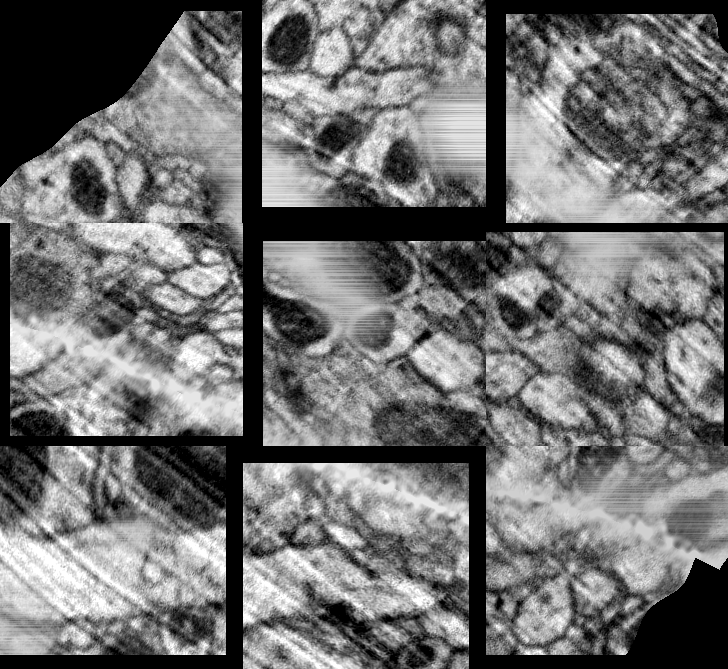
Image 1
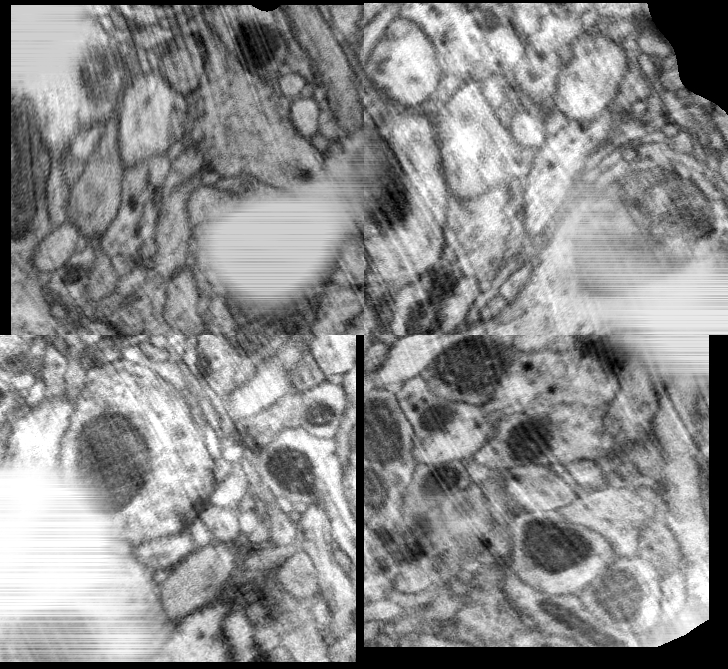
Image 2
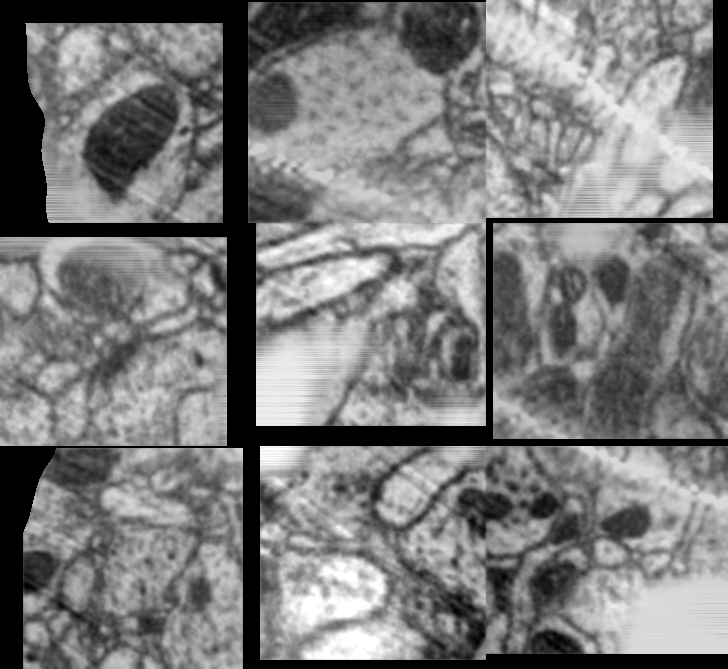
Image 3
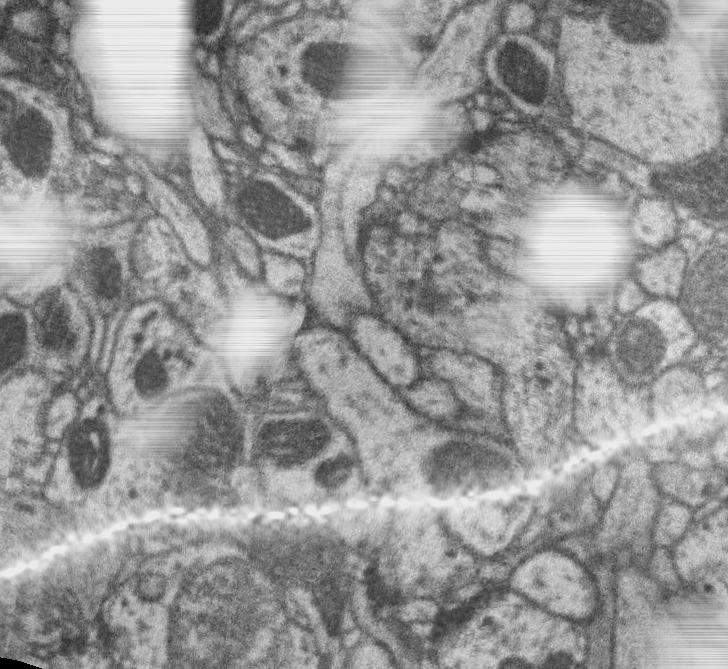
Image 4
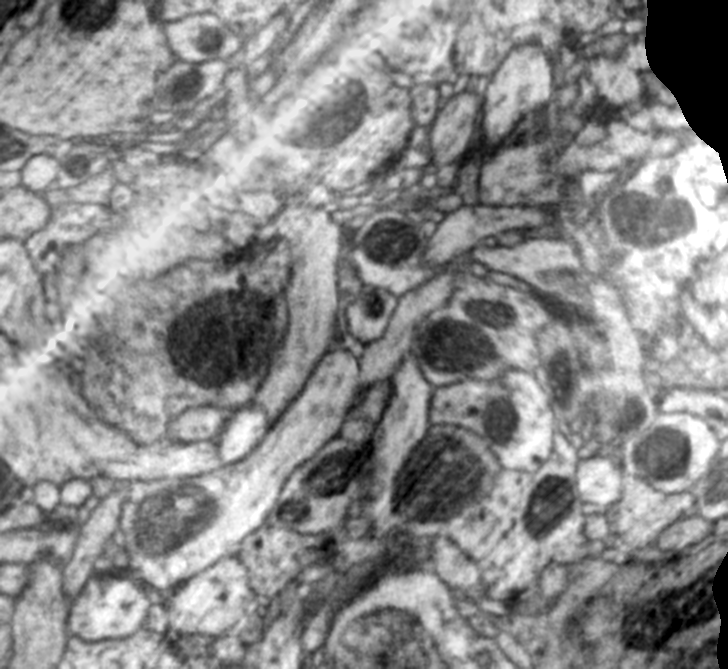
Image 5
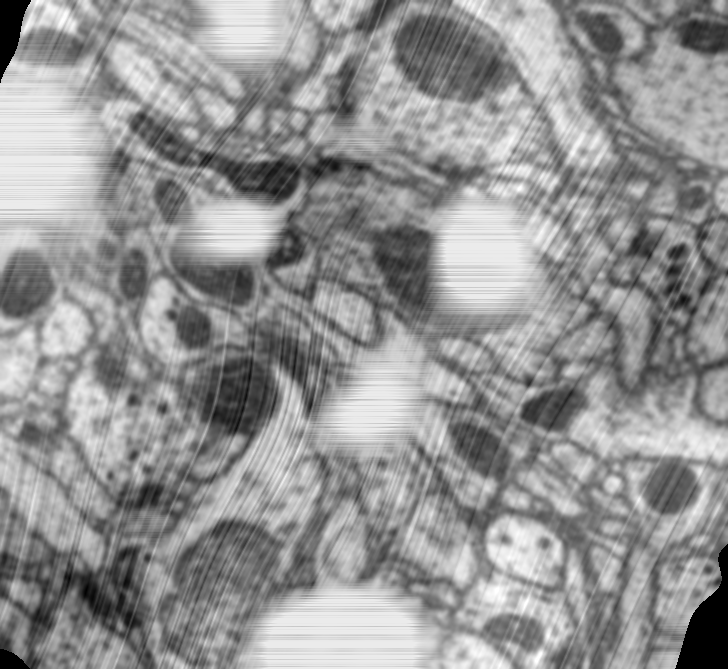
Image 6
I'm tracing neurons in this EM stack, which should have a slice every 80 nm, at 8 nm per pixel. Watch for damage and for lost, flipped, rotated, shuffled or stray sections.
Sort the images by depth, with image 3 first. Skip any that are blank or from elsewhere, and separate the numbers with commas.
3, 4, 5, 2, 6, 1

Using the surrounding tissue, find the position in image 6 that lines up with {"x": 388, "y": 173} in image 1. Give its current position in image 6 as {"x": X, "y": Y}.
{"x": 193, "y": 313}

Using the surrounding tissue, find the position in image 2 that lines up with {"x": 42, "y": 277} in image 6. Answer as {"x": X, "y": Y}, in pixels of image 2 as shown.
{"x": 539, "y": 536}

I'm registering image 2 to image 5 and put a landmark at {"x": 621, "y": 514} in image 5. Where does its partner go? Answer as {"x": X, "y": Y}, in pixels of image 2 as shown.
{"x": 592, "y": 494}

